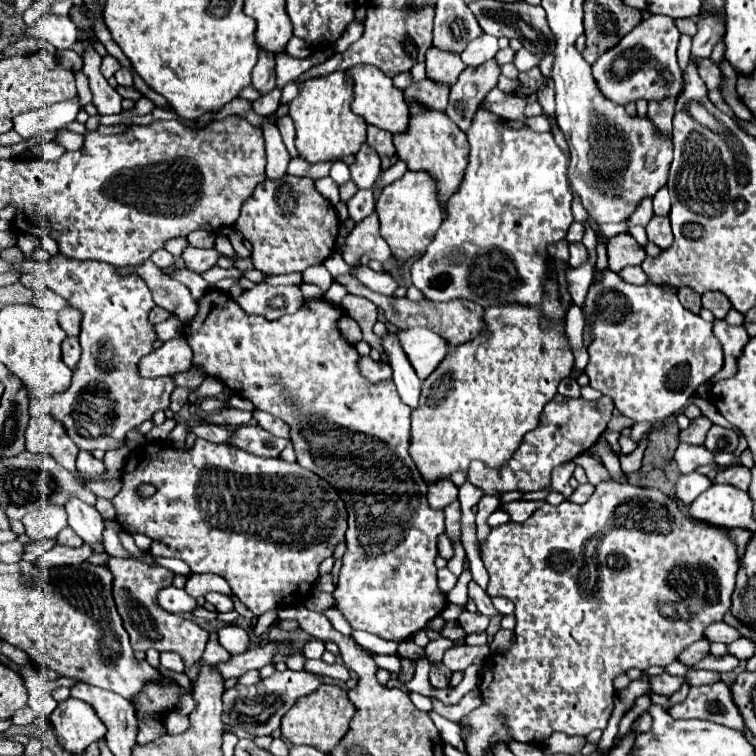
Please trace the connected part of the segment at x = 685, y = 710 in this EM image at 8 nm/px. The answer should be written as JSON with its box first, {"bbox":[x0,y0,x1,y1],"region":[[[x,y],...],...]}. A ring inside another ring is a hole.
{"bbox":[668,682,744,728],"region":[[[724,682],[710,686],[692,686],[684,702],[668,708],[672,718],[700,718],[724,724],[728,728],[742,728],[744,720],[732,700],[732,692]]]}

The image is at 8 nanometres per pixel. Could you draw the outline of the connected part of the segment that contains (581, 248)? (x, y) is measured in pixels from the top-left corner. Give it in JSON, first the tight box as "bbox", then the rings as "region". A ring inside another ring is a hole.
{"bbox":[570,242,590,266],"region":[[[582,242],[570,244],[570,266],[580,266],[588,258],[590,258],[590,254],[588,254],[588,250],[586,250],[586,246]]]}

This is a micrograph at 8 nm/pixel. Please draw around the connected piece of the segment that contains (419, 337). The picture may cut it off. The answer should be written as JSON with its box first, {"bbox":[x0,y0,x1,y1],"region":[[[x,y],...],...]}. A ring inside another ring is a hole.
{"bbox":[398,328,450,380],"region":[[[426,328],[398,330],[398,336],[400,336],[400,344],[404,344],[404,352],[408,352],[408,360],[412,360],[412,366],[416,368],[416,374],[420,376],[420,380],[426,380],[430,376],[430,372],[450,352],[450,342]]]}

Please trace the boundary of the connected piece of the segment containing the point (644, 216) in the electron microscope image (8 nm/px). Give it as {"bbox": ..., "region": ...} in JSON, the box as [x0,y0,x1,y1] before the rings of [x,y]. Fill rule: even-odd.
{"bbox":[626,196,654,228],"region":[[[646,196],[636,206],[636,212],[626,220],[626,224],[628,224],[628,228],[632,228],[632,226],[646,226],[652,216],[654,216],[654,212],[652,212],[652,198]]]}

